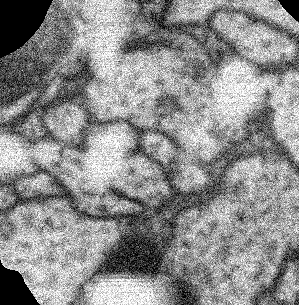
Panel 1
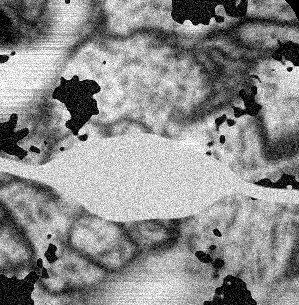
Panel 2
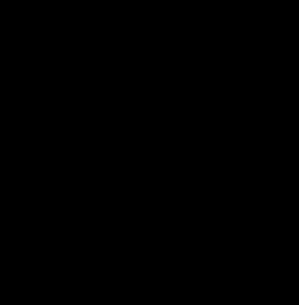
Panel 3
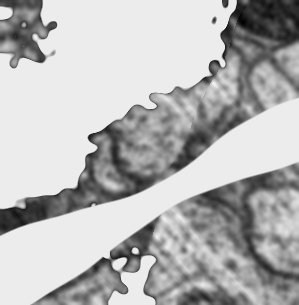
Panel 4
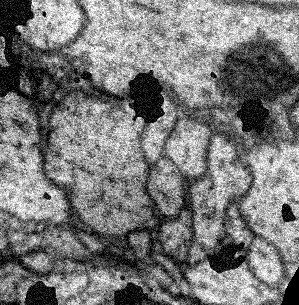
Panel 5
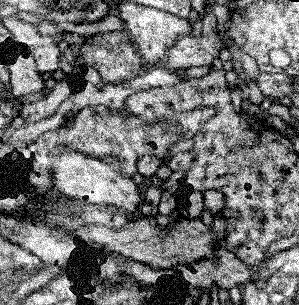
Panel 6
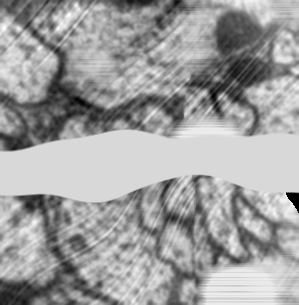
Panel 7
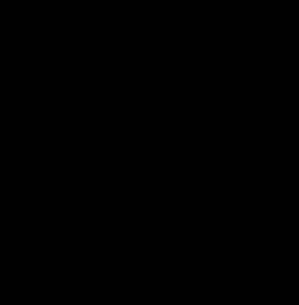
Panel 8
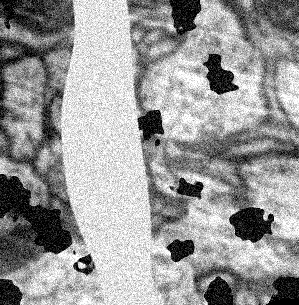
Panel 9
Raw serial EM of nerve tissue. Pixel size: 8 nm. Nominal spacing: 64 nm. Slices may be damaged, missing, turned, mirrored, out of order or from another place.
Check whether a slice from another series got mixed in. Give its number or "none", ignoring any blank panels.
6

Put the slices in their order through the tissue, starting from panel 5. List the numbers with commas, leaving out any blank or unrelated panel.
5, 2, 7, 1, 4, 9

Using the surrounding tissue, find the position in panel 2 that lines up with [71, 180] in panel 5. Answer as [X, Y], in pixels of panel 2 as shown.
[122, 50]

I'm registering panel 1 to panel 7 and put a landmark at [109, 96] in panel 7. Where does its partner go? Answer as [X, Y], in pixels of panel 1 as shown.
[243, 171]

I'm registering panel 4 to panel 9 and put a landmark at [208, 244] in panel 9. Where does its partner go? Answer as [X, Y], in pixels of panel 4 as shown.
[200, 272]

